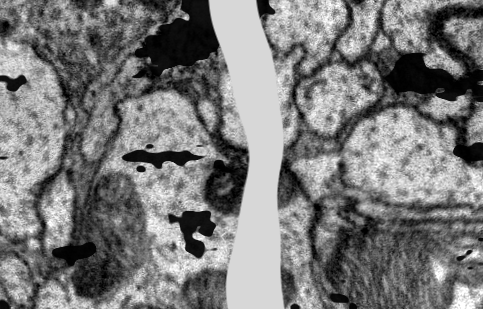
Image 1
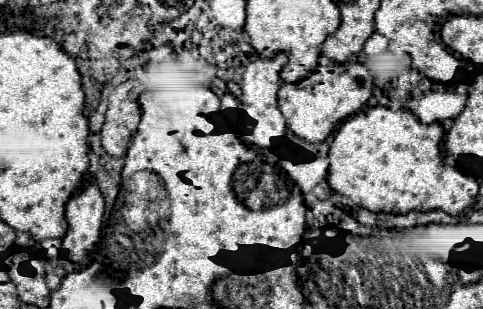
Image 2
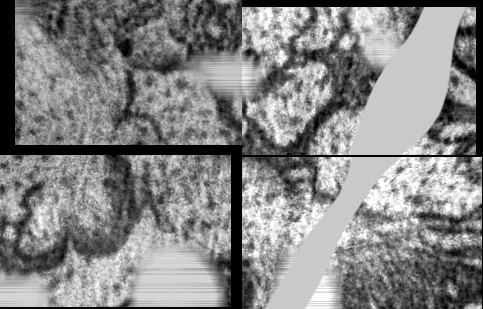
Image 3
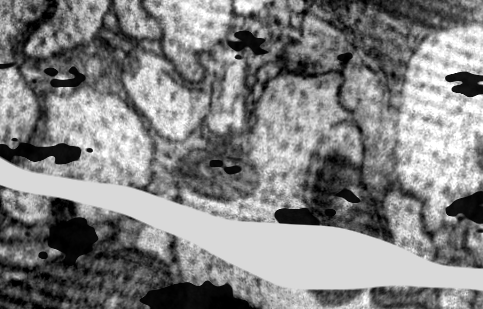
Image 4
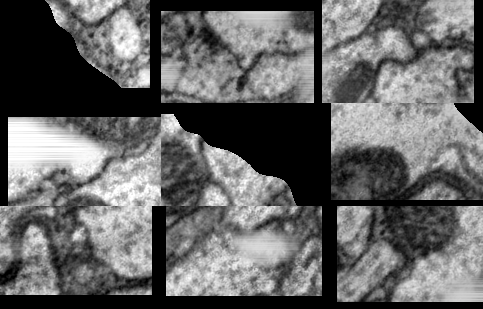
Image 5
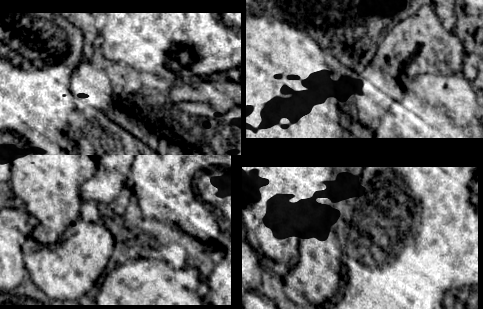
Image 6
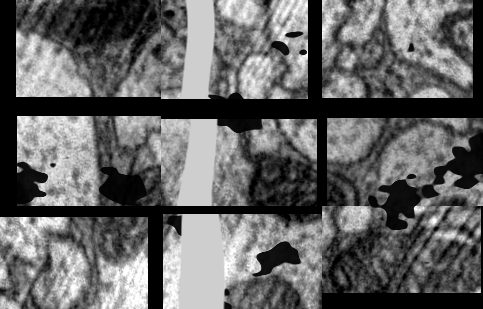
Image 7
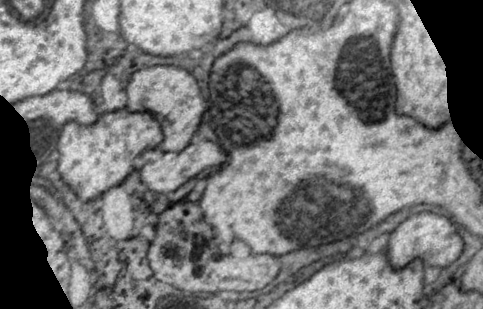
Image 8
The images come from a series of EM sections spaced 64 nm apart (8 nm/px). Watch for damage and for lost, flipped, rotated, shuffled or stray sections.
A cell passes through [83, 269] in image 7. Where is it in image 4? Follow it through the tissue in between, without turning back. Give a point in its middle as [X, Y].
[409, 243]

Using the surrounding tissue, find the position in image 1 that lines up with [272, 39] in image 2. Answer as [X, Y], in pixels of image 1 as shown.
[294, 36]

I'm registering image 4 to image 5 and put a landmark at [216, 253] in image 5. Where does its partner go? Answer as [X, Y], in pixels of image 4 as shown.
[414, 167]

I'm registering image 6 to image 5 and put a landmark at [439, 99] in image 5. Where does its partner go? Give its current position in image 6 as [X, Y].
[28, 186]

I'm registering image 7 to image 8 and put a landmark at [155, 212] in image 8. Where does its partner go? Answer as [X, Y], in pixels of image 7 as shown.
[230, 47]

